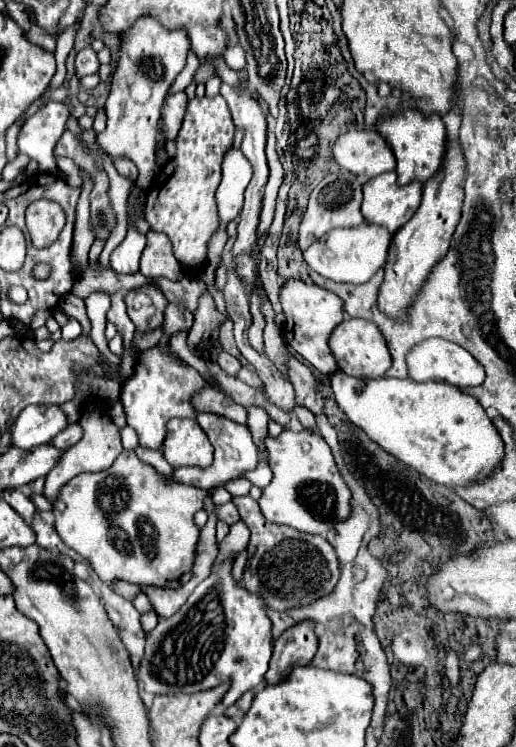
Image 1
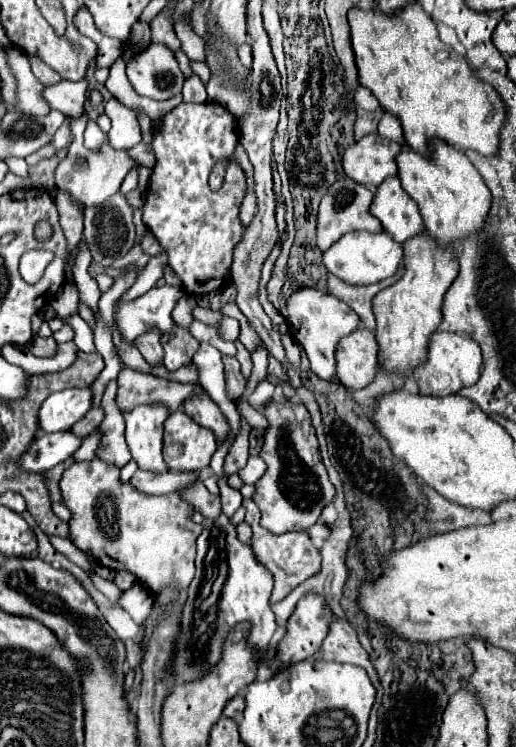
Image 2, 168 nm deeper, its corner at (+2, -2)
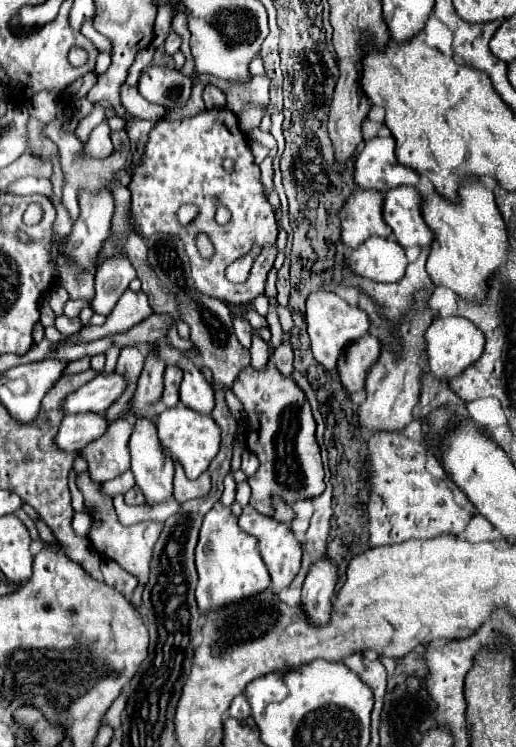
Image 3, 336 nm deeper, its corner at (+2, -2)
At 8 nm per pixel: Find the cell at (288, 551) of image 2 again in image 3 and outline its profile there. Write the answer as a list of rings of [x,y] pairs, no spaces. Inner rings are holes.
[[[253,506],[243,508],[243,514],[239,516],[239,526],[243,532],[247,532],[259,540],[259,552],[263,556],[263,562],[267,564],[269,574],[271,574],[273,592],[279,594],[283,588],[287,588],[293,582],[293,578],[297,576],[297,572],[301,568],[301,556],[303,556],[301,544],[297,542],[297,538],[293,536],[289,526],[285,526],[283,522],[277,522],[273,518],[261,516]]]

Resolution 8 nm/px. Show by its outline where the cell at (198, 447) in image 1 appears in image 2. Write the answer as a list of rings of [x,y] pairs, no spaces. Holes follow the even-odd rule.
[[[177,410],[165,420],[165,434],[163,458],[173,472],[195,472],[209,466],[217,450],[217,440],[209,428],[201,428],[183,410]]]

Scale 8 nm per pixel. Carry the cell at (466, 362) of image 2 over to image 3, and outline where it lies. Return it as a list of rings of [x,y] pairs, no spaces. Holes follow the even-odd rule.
[[[449,316],[449,318],[435,318],[433,324],[427,330],[427,356],[429,356],[429,372],[445,382],[451,382],[453,378],[461,376],[465,368],[475,364],[479,356],[483,354],[483,344],[485,336],[483,332],[469,320],[459,318],[459,316]]]

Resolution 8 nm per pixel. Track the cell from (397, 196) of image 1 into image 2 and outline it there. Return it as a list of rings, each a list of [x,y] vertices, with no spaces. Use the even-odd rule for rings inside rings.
[[[389,178],[377,188],[371,214],[381,220],[383,230],[399,244],[413,236],[421,236],[425,230],[419,208],[401,188],[399,178]]]

